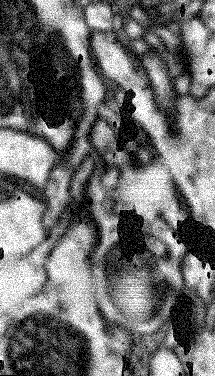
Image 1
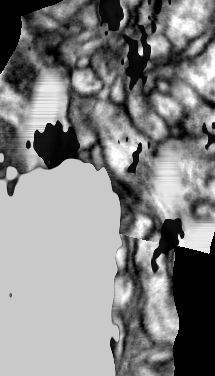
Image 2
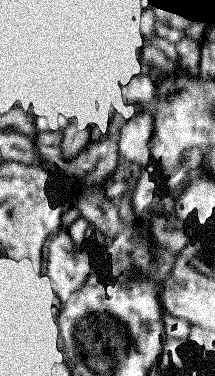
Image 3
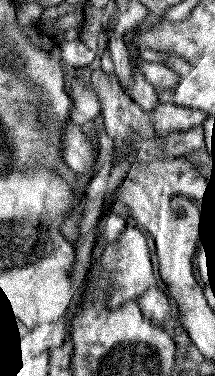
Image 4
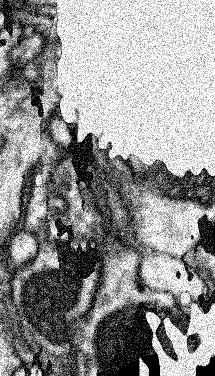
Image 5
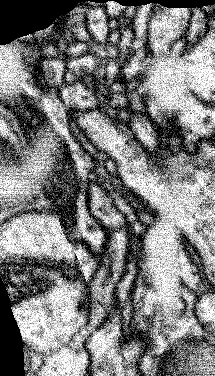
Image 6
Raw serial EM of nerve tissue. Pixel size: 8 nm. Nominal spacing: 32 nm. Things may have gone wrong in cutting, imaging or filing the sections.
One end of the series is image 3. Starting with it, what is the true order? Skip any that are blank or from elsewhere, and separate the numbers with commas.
3, 4, 2, 5, 6, 1

